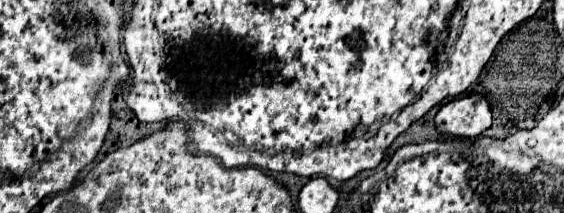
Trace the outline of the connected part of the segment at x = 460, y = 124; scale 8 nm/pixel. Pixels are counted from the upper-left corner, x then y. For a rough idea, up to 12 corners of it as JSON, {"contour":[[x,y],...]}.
{"contour":[[484,97],[444,103],[438,133],[478,137],[492,125]]}

